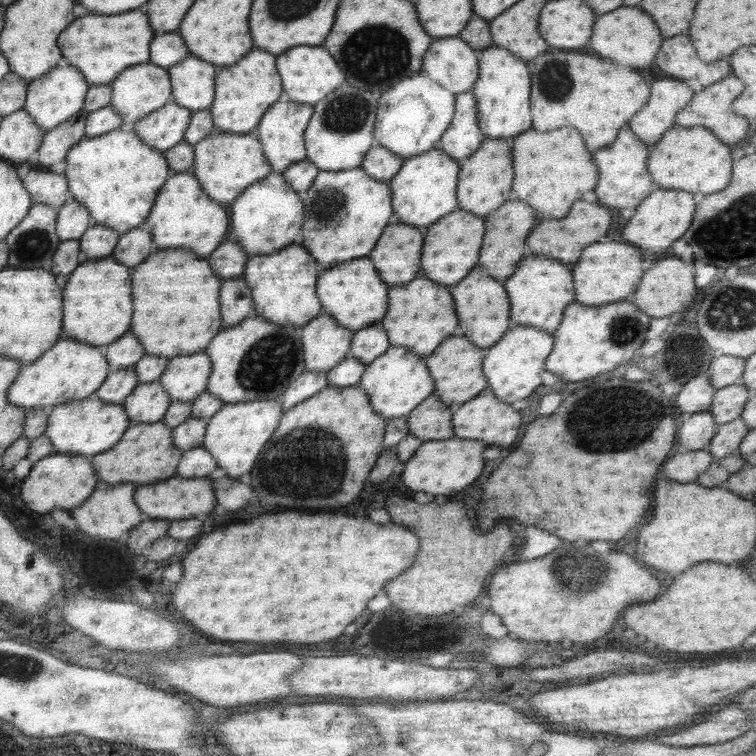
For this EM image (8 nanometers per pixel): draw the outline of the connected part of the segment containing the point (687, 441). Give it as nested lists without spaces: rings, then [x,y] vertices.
[[[708,410],[691,414],[688,420],[678,423],[674,453],[706,450],[719,425],[714,415]]]

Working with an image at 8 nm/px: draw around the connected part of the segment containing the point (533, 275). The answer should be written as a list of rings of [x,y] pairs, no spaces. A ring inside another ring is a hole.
[[[524,256],[516,272],[504,284],[510,301],[512,326],[536,327],[552,335],[563,320],[565,308],[575,301],[575,284],[570,268],[572,266],[548,257]]]

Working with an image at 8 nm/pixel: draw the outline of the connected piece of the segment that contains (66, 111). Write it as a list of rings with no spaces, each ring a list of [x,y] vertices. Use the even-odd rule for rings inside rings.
[[[68,64],[58,65],[40,78],[27,83],[27,95],[22,109],[30,114],[38,126],[48,132],[83,108],[89,87],[84,75],[77,68]]]

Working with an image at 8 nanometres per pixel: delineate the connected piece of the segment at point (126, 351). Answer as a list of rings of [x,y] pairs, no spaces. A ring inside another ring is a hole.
[[[130,332],[115,340],[104,348],[106,360],[109,362],[109,370],[133,368],[135,364],[147,354],[141,342]]]

